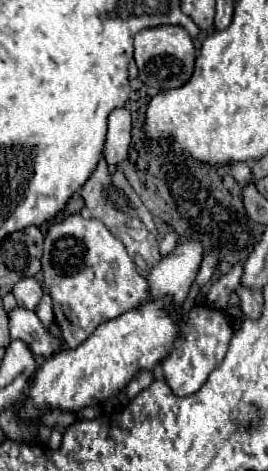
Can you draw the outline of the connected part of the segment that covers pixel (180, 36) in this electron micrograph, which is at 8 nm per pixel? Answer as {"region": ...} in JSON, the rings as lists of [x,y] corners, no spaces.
{"region":[[[182,26],[146,28],[134,36],[134,60],[138,64],[138,78],[154,88],[180,88],[188,82],[194,70],[194,44]]]}

